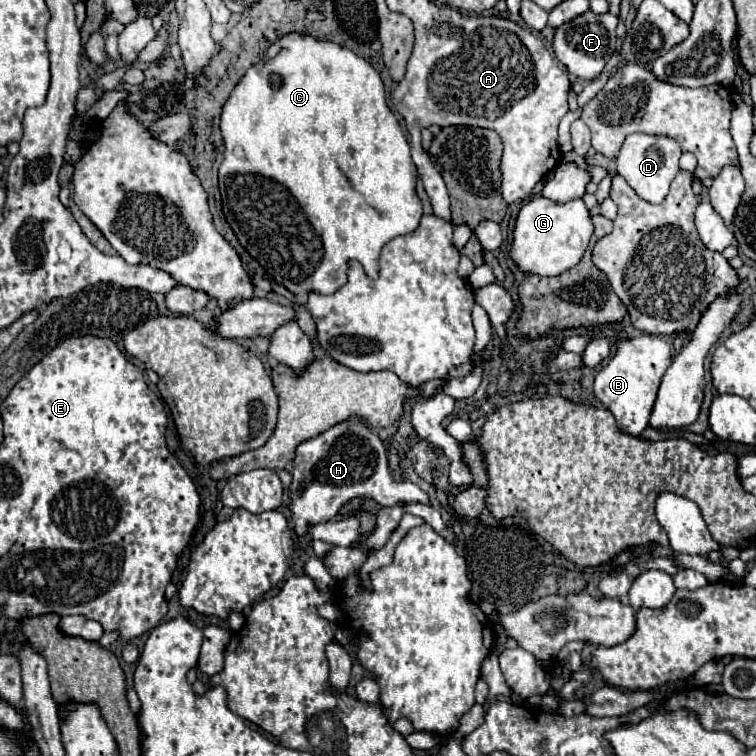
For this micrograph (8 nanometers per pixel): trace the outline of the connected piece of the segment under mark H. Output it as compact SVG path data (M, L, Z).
M350 416L322 434L298 444L296 458L292 462L290 490L292 526L302 546L310 544L306 534L310 524L332 520L340 508L354 498L372 498L380 506L396 506L398 502L420 502L424 506L432 506L422 488L412 482L398 482L390 474L382 440L358 416Z

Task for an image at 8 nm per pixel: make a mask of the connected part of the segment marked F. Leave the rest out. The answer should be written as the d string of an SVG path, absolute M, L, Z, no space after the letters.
M588 10L586 14L576 16L574 20L556 28L554 54L568 68L568 72L574 74L576 78L594 80L602 72L604 64L616 52L616 26L618 26L616 14L610 14L610 12L594 14L592 10Z

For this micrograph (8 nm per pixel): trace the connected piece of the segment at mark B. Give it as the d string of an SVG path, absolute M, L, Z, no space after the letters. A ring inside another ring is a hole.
M608 330L608 338L614 340L616 352L612 360L608 360L608 364L596 374L594 394L614 414L620 430L630 436L640 436L640 432L648 426L660 380L672 362L670 344L666 344L660 336L652 334L622 340L616 336L614 330Z

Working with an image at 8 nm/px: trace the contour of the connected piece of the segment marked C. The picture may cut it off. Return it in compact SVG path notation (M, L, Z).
M290 32L282 38L278 38L266 52L264 60L250 66L246 74L240 78L240 82L230 92L230 98L226 100L222 108L222 120L220 130L224 138L224 160L218 168L218 186L222 194L222 212L226 216L226 222L230 224L232 232L236 234L240 246L280 284L284 284L292 294L334 294L340 286L346 284L348 274L348 262L358 260L368 274L368 278L378 278L378 258L382 246L400 236L410 234L418 228L420 216L422 216L422 204L416 196L416 166L410 158L410 146L406 142L406 136L392 114L392 110L386 104L386 90L382 84L380 74L368 64L362 56L354 54L352 50L338 46L330 40L316 40L310 34Z

